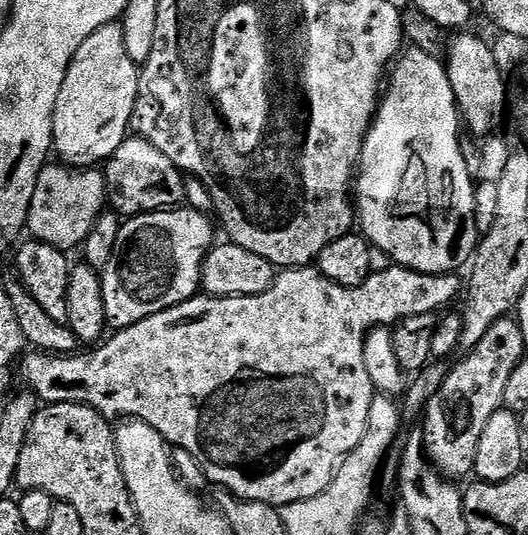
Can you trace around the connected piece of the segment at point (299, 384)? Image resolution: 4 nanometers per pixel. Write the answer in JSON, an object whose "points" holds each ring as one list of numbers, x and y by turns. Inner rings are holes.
{"points":[[392,264,389,268,385,268,385,272,377,272,367,277,365,281,359,286,342,286,341,284,333,284,323,273,317,268,287,268,282,271,276,277,275,283,268,288,263,294,257,296,241,296,240,298,212,298,210,296,196,296,189,299,187,302,177,304,173,308,168,310,162,310,157,312,153,316,149,316,145,320,141,320,137,324,132,326,126,326,123,330,115,330,102,344,96,345,92,354,83,354,84,352,76,352,70,356,48,356,42,352,31,352,22,359,23,362,23,382,28,391,34,394,39,399,40,403,50,404,56,402,57,404,65,404,66,402,72,402,73,404,81,404,82,406,88,406,93,408,99,414,102,414,104,418,108,420,115,420,118,414,124,414,122,417,127,420,138,420,149,424,149,428,153,428,158,432,164,440,170,444,174,449,184,449,185,452,189,452,189,455,193,456,197,464,203,470,204,476,207,478,208,483,221,486,226,493,236,496,239,499,245,501,257,501,261,504,267,504,276,508,282,508,293,504,297,500,309,500,313,496,317,496,321,492,325,492,329,488,329,484,333,480,336,470,339,469,340,464,343,463,343,458,349,452,353,452,353,448,357,448,357,444,361,444,361,436,365,436,367,431,367,425,369,424,369,408,373,404,373,400,377,396,377,391,373,388,373,380,369,380,369,372,365,372,365,364,363,363,363,342,367,339,367,333,373,328,378,326,394,327,396,322,405,320,409,316,421,316,422,314,433,314,436,312,443,312,448,309,447,306,455,297,460,297,461,294,461,282,459,286,458,273,452,272,449,274,426,274,425,272,417,272,416,270,410,270,408,266,400,266,398,264]]}

